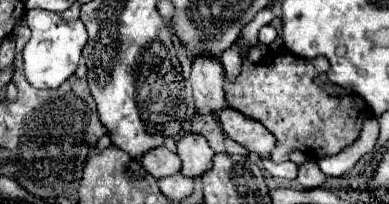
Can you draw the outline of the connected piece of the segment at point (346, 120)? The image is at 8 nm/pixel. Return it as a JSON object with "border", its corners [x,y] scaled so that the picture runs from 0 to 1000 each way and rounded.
{"border":[[[728,230],[712,250],[692,240],[681,289],[666,309],[625,289],[614,377],[599,407],[578,387],[573,436],[584,525],[676,603],[707,662],[712,721],[697,760],[697,789],[738,789],[748,740],[774,740],[794,779],[830,779],[841,760],[877,750],[887,721],[918,691],[933,593],[959,554],[938,485],[918,456],[887,466],[877,495],[810,417],[805,387],[846,333],[846,304],[830,275],[784,289]]]}

